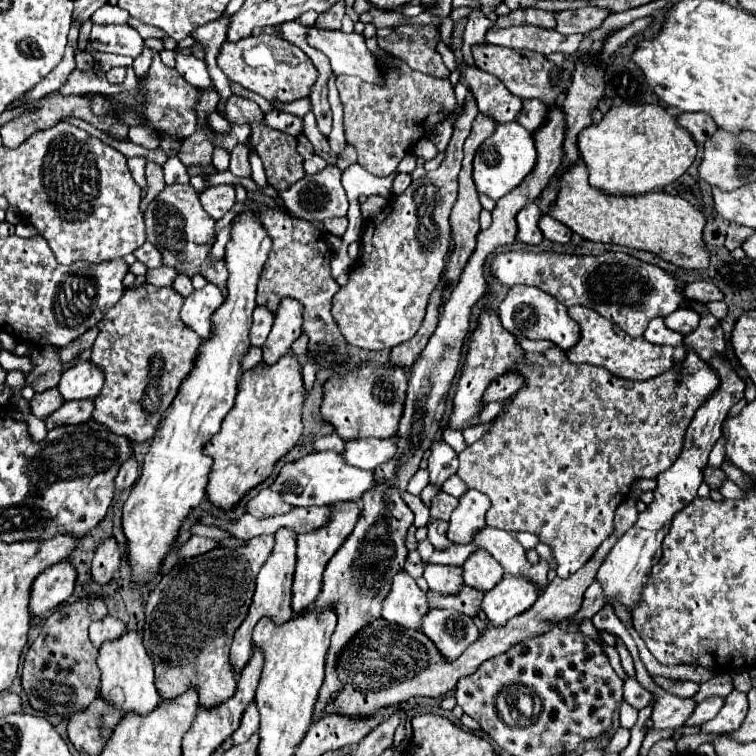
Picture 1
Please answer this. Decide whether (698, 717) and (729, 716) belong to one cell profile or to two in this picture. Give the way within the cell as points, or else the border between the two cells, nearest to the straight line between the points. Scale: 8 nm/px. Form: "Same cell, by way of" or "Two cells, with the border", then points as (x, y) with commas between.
Two cells, with the border (701, 725), (715, 718), (715, 716), (721, 711), (723, 704), (725, 704), (725, 697)

